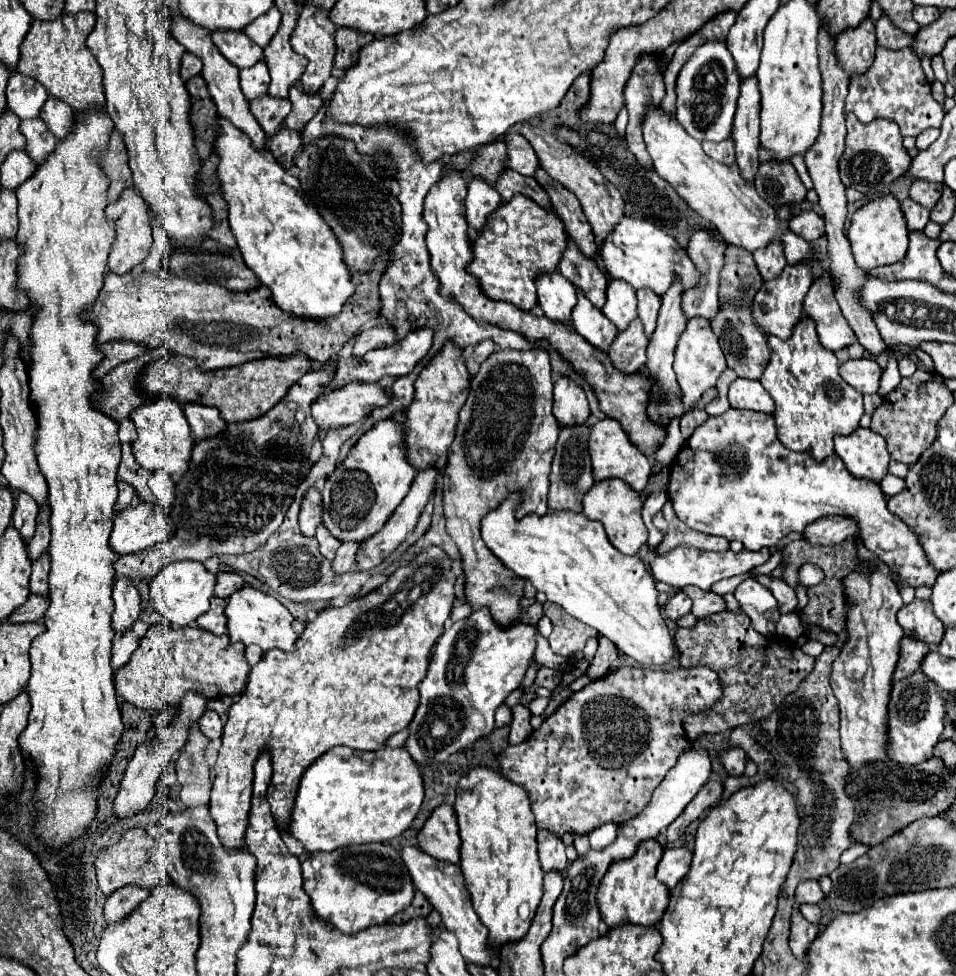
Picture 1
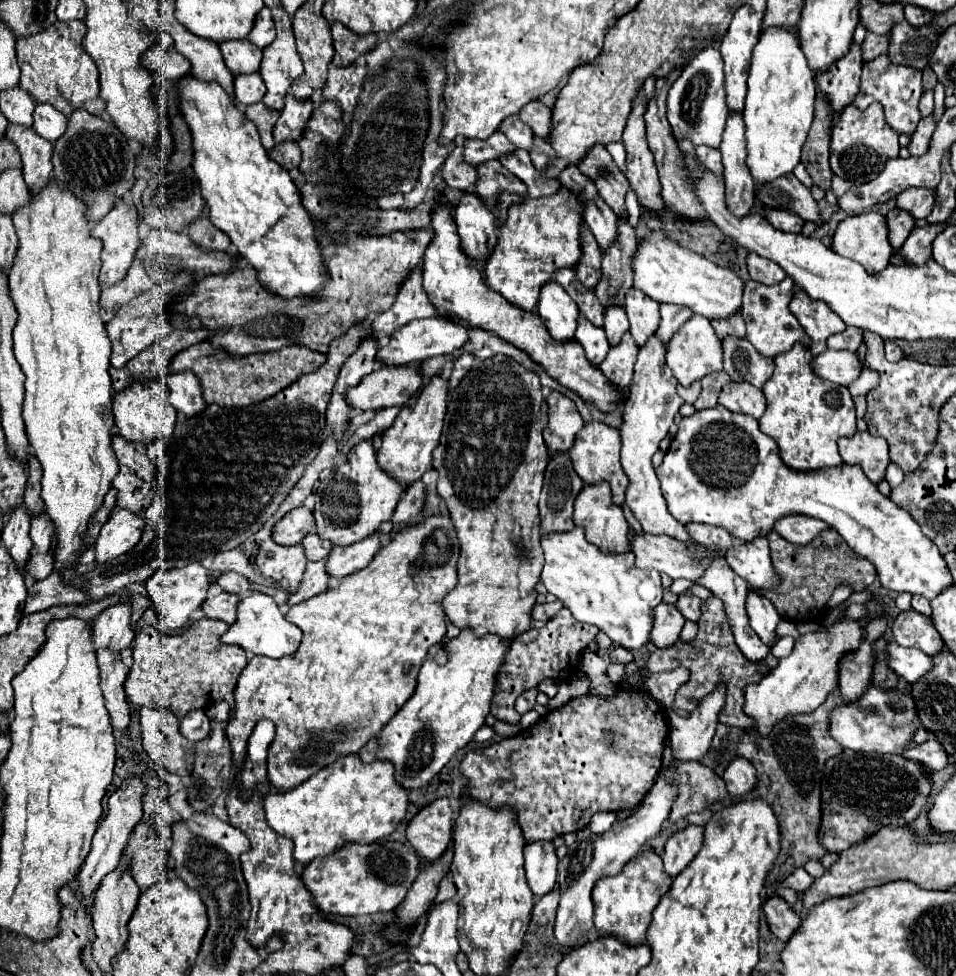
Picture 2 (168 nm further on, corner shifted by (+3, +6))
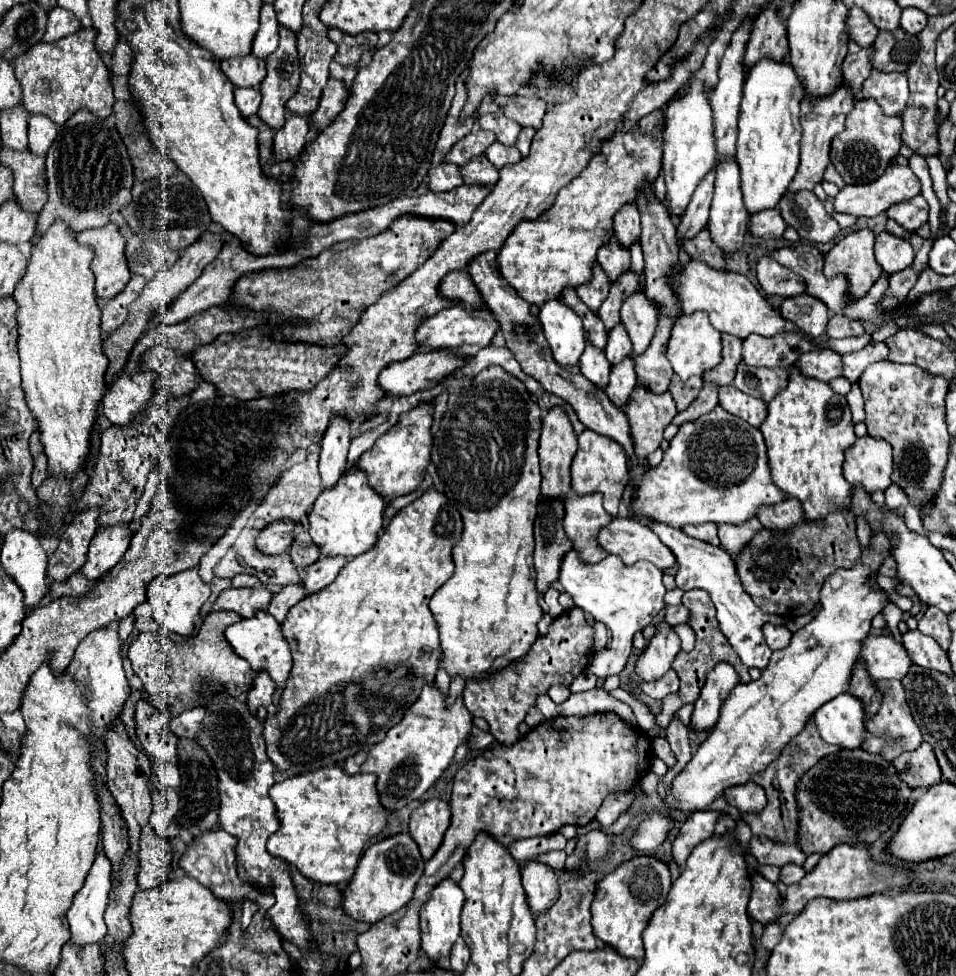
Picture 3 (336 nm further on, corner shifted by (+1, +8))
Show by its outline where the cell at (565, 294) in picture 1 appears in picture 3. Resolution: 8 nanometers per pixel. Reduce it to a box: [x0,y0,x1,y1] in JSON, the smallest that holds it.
[540,298,586,366]

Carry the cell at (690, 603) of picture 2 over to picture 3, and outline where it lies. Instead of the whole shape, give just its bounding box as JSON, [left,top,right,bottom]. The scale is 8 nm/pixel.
[664,604,688,626]

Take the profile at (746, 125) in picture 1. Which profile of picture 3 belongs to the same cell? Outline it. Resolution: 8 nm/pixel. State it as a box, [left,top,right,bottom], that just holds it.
[708,160,748,252]

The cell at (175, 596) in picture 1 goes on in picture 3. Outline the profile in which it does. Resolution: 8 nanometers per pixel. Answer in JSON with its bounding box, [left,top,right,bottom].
[148,566,210,636]

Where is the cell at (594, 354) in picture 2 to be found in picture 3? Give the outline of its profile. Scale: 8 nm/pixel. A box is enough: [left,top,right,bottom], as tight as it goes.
[580,344,610,388]

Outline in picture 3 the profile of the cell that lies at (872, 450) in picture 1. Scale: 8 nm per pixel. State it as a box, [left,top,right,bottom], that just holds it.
[844,434,894,492]

